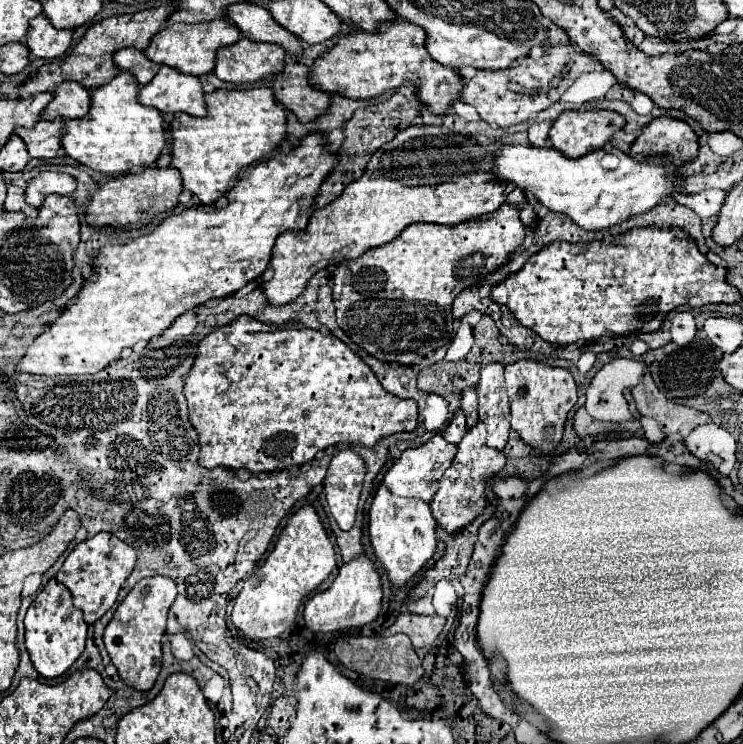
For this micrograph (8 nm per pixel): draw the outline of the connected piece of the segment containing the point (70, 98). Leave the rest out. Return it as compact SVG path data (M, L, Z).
M64 82L54 88L52 102L44 108L42 118L82 118L90 110L90 92L76 82Z

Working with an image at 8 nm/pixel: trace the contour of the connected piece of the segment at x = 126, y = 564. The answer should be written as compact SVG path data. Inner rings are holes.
M102 532L86 542L80 542L72 550L72 554L66 558L62 570L56 574L56 580L70 590L74 606L84 612L84 620L88 624L94 624L98 618L102 618L112 608L124 580L134 570L134 564L136 564L134 548L128 546L126 542L118 540L116 536Z

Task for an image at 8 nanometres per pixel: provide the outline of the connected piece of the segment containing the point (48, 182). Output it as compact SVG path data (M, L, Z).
M40 172L38 176L34 176L30 182L28 182L28 188L26 188L26 194L24 194L24 200L38 208L44 198L48 194L62 194L62 196L68 196L76 190L76 180L68 174L60 174L60 172Z

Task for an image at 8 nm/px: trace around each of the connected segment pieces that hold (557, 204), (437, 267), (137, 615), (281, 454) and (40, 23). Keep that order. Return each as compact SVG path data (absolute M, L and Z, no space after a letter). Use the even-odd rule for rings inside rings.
M502 146L494 158L494 174L504 182L514 182L546 208L570 216L586 230L606 230L630 216L644 214L682 188L676 168L664 158L638 160L612 146L604 146L580 158L566 158L554 148Z
M502 204L492 216L480 216L456 226L436 224L410 224L390 244L368 250L356 260L344 260L334 270L332 300L336 306L338 326L370 356L388 364L414 364L420 356L426 356L446 344L450 344L452 330L452 300L470 286L476 286L486 274L498 270L512 252L516 252L524 238L526 228L518 218L520 210L512 204Z
M166 576L140 580L116 608L104 630L104 646L120 678L136 688L150 690L158 678L162 664L162 636L166 632L166 616L176 600L176 582Z
M240 316L232 324L222 326L218 330L214 330L212 334L208 334L198 344L198 356L194 360L194 366L184 376L184 396L186 396L186 402L188 402L188 418L190 418L190 424L194 426L196 434L198 434L198 440L200 440L200 458L198 458L198 462L204 468L224 466L224 468L230 468L234 472L240 470L240 468L246 468L252 474L276 472L276 470L286 470L290 466L306 464L316 456L316 452L326 450L328 446L334 446L334 444L340 444L340 442L374 446L384 436L390 436L390 434L396 434L396 432L410 432L410 430L418 428L418 404L416 404L416 400L402 400L398 396L388 394L382 388L382 384L376 380L372 370L336 336L332 336L332 334L322 336L318 330L300 328L298 324L288 324L284 328L274 330L274 332L250 332L252 330L250 326L252 326L252 318L250 316Z
M44 16L30 20L24 44L28 50L44 60L60 58L72 42L72 30L56 30Z

